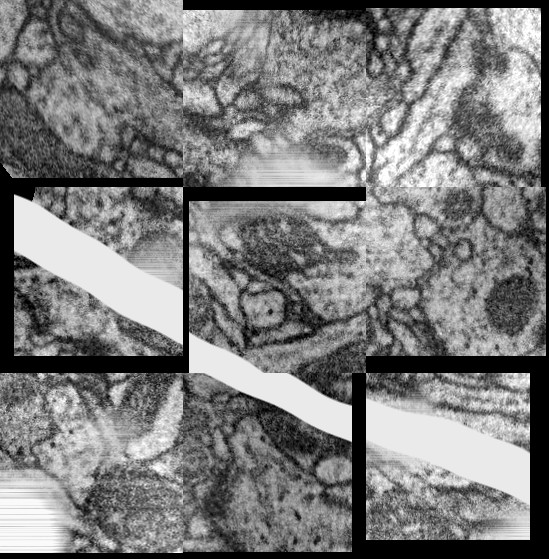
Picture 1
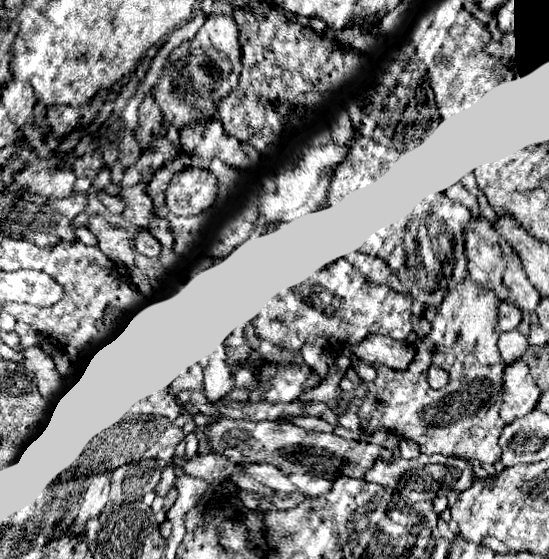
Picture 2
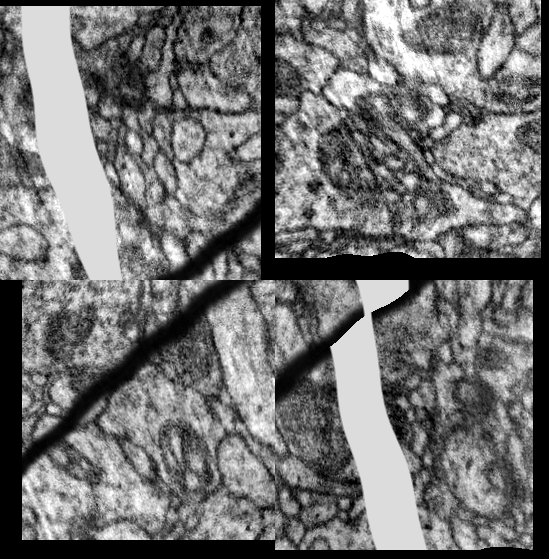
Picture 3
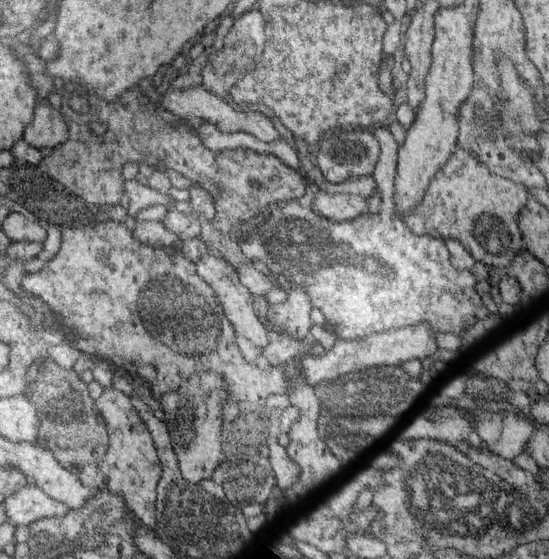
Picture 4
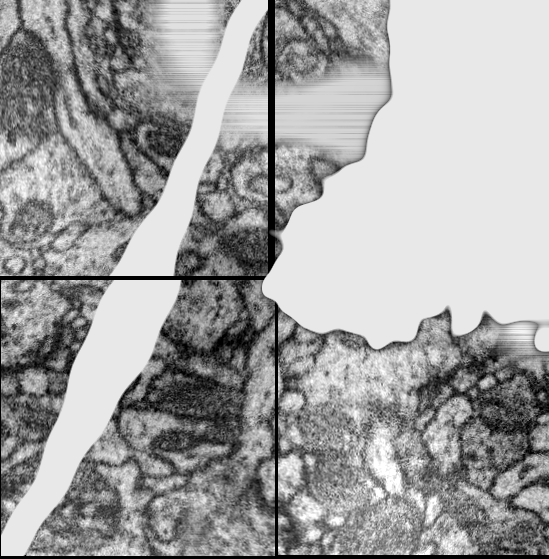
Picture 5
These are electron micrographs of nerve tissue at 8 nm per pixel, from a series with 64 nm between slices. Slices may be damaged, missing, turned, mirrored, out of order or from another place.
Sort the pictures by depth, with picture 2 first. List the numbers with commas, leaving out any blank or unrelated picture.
2, 3, 5, 4, 1

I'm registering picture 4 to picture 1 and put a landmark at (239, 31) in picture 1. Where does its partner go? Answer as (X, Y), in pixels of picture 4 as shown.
(224, 14)

